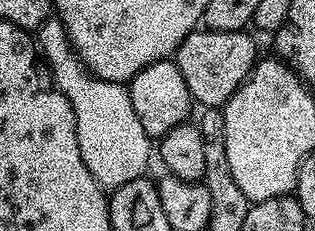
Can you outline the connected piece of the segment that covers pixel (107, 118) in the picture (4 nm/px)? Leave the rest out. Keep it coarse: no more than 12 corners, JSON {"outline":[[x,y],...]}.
{"outline":[[60,16],[36,30],[71,103],[79,155],[112,191],[146,176],[151,139],[128,84],[77,57]]}

